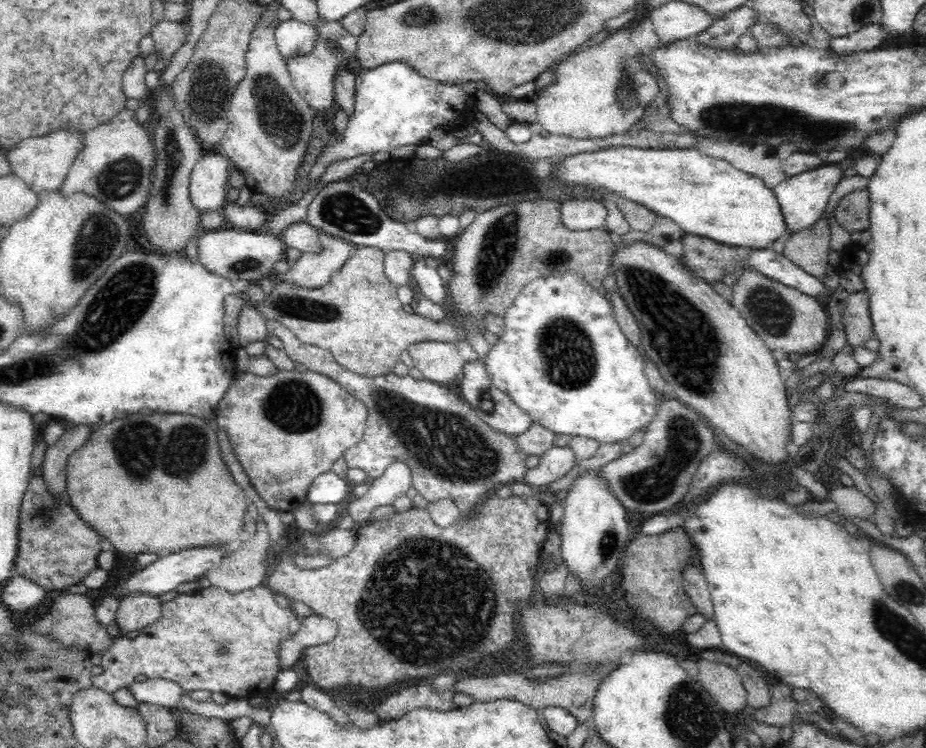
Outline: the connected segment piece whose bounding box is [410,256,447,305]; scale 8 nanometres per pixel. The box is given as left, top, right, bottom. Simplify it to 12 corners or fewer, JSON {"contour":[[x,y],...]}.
{"contour":[[414,256],[410,274],[426,299],[446,304],[437,269]]}

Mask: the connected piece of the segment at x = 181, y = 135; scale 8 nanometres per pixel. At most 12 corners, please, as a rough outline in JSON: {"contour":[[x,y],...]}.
{"contour":[[156,98],[156,176],[147,246],[182,252],[203,231],[189,195],[203,150],[192,126]]}

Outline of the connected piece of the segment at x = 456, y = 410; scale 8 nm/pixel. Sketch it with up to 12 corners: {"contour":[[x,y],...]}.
{"contour":[[269,337],[367,408],[348,468],[377,479],[394,461],[426,502],[462,517],[522,482],[528,455],[452,388],[366,377]]}

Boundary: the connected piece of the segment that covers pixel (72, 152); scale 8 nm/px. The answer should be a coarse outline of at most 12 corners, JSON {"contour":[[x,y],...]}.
{"contour":[[58,129],[6,151],[34,192],[58,190],[83,133]]}

